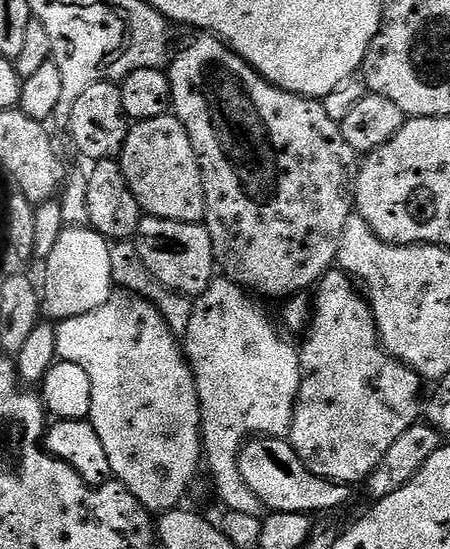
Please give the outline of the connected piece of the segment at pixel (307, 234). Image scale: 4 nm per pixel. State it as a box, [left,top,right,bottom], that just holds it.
[167,34,359,298]

